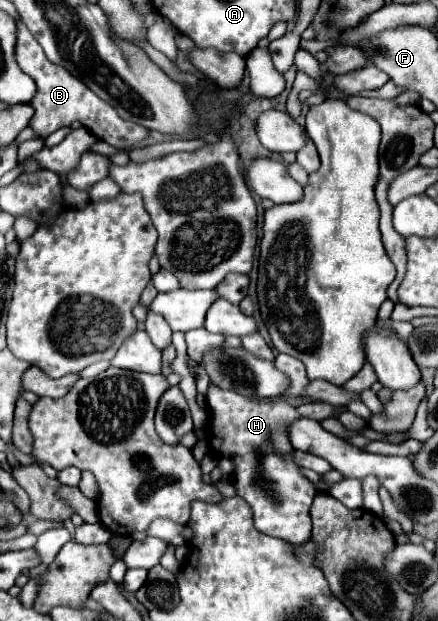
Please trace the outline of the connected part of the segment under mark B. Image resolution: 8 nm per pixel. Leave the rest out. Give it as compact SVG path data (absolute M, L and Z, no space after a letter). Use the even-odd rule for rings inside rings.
M18 21L18 41L16 41L16 61L20 69L30 75L36 83L36 95L32 97L30 105L34 107L34 115L28 123L28 127L34 129L40 137L48 137L60 127L70 127L74 121L80 121L96 139L106 141L108 145L116 149L128 149L134 143L140 143L148 137L148 129L136 125L136 123L124 123L124 119L118 117L118 113L102 101L98 95L94 95L84 83L80 83L72 73L64 71L64 67L56 67L56 63L48 61L42 47L36 43L34 35L24 27L22 21Z

